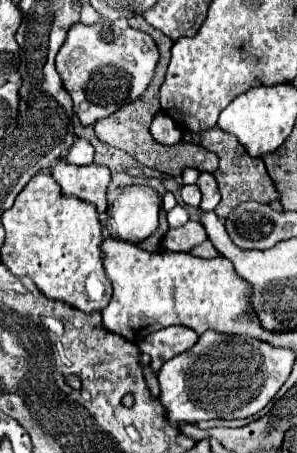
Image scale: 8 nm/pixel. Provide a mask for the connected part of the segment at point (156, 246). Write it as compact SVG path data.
M162 210L162 212L160 212L160 226L158 226L158 230L156 230L152 236L148 236L146 240L142 240L138 246L144 248L144 250L158 252L158 250L160 250L160 242L162 242L162 238L164 238L166 232L168 232L168 222L166 222L166 212Z

